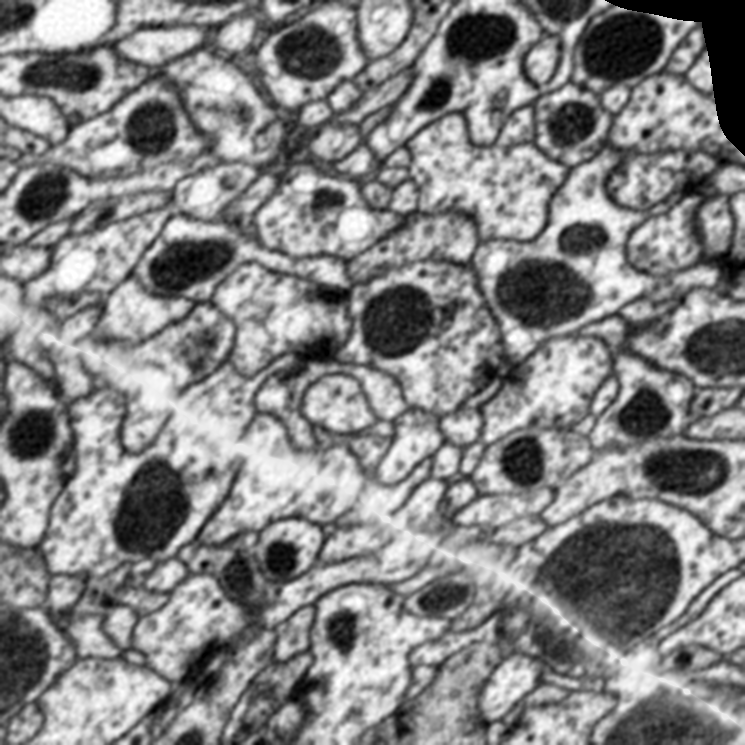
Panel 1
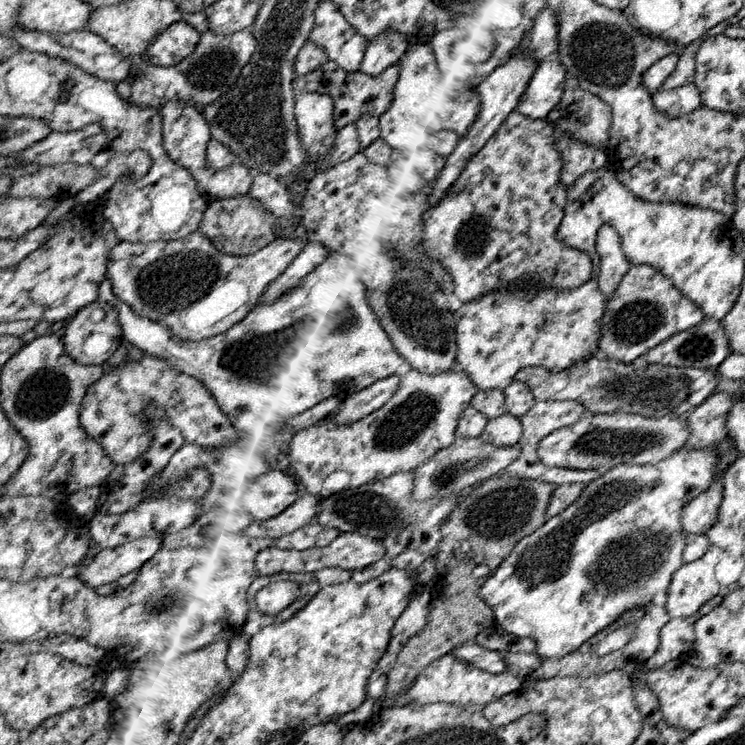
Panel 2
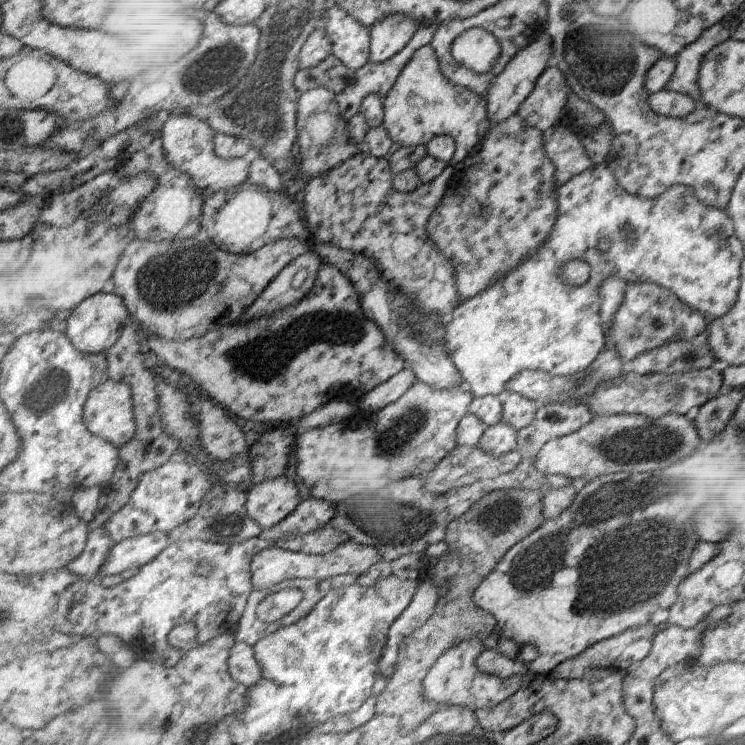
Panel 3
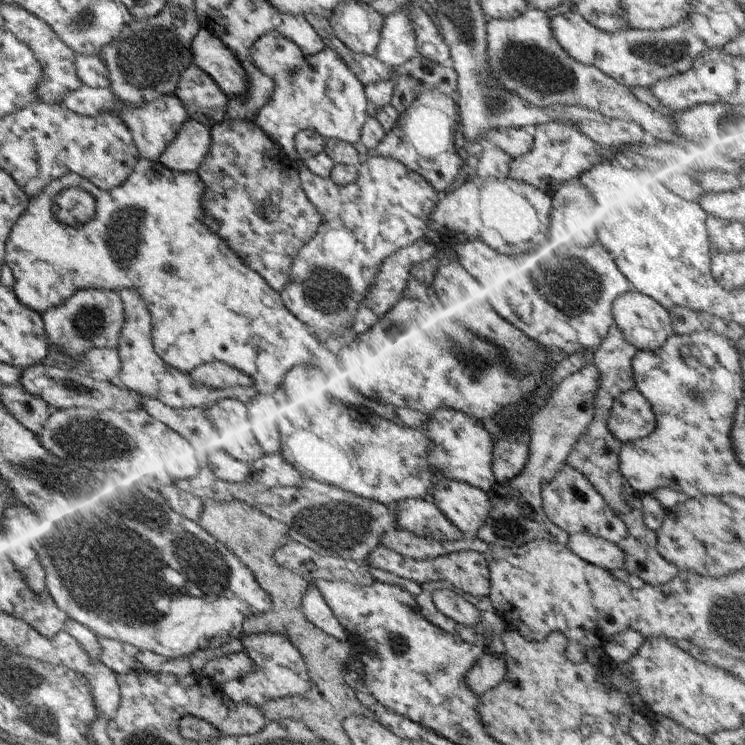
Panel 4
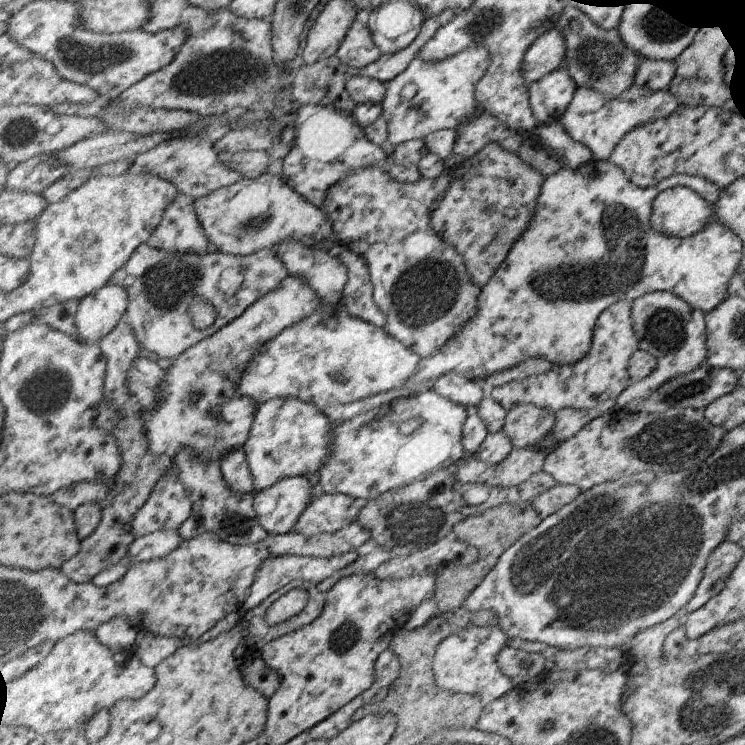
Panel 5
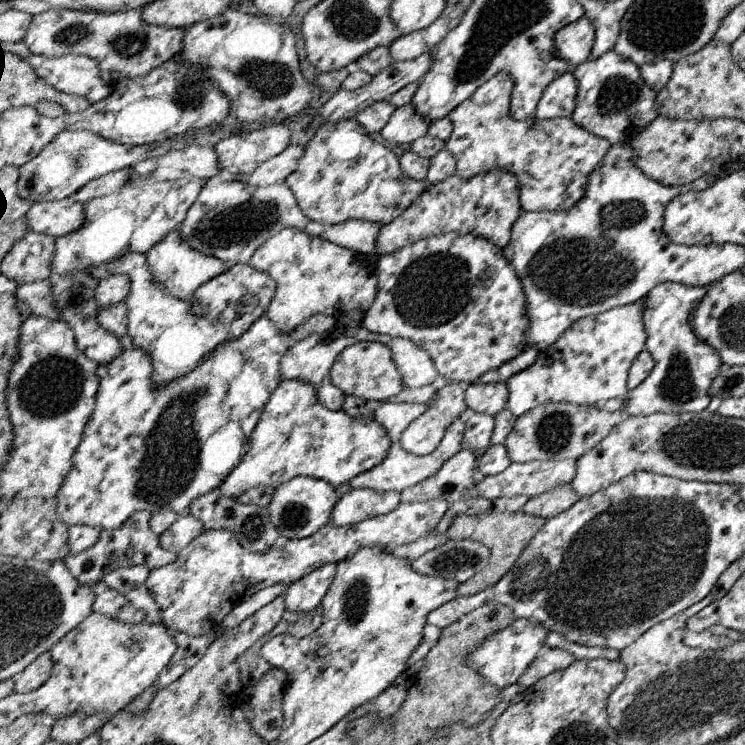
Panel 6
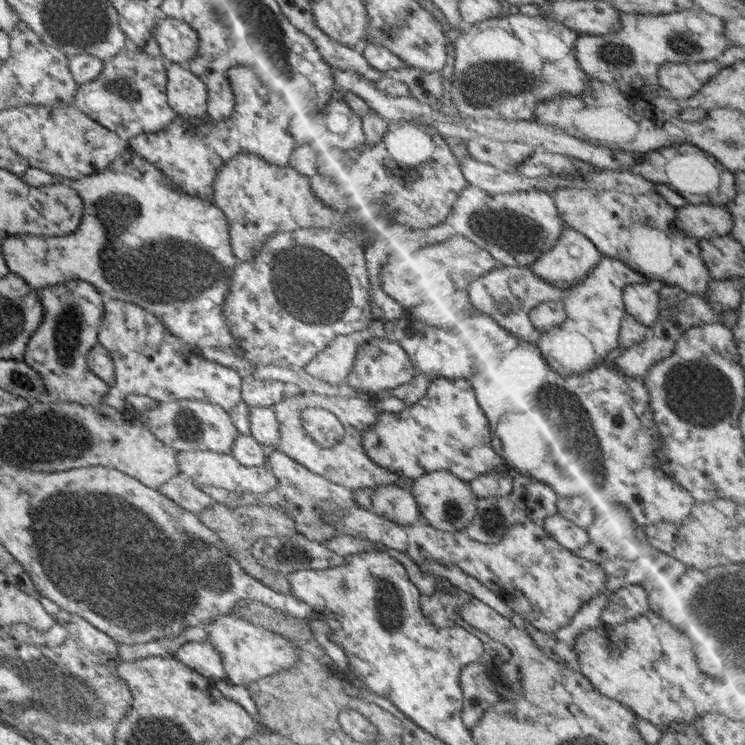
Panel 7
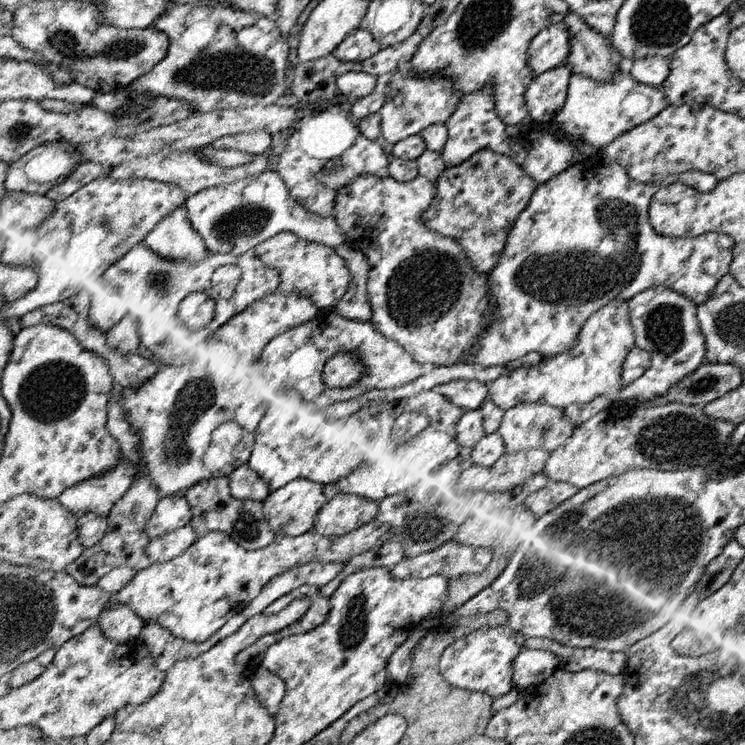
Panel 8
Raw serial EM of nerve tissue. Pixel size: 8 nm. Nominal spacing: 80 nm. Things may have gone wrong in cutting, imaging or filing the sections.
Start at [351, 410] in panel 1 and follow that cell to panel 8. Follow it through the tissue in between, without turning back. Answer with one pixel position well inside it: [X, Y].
[344, 369]

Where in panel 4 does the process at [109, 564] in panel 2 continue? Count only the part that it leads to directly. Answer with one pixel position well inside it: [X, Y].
[603, 555]

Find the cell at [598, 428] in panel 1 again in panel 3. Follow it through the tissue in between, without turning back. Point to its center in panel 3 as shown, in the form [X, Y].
[652, 316]

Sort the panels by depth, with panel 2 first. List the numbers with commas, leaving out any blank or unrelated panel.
2, 3, 4, 5, 8, 7, 6, 1

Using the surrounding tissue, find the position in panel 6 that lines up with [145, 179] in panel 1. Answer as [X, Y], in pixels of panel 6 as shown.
[186, 141]

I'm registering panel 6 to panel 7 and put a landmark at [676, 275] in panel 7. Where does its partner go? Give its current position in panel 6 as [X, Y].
[72, 270]

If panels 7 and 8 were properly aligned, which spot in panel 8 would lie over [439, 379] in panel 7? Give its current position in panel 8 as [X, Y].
[296, 382]

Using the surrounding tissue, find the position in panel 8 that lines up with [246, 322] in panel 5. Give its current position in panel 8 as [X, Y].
[241, 319]

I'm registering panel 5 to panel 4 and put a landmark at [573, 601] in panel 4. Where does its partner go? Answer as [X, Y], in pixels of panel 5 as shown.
[166, 598]

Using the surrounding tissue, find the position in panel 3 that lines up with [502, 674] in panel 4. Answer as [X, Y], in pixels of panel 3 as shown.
[237, 671]

